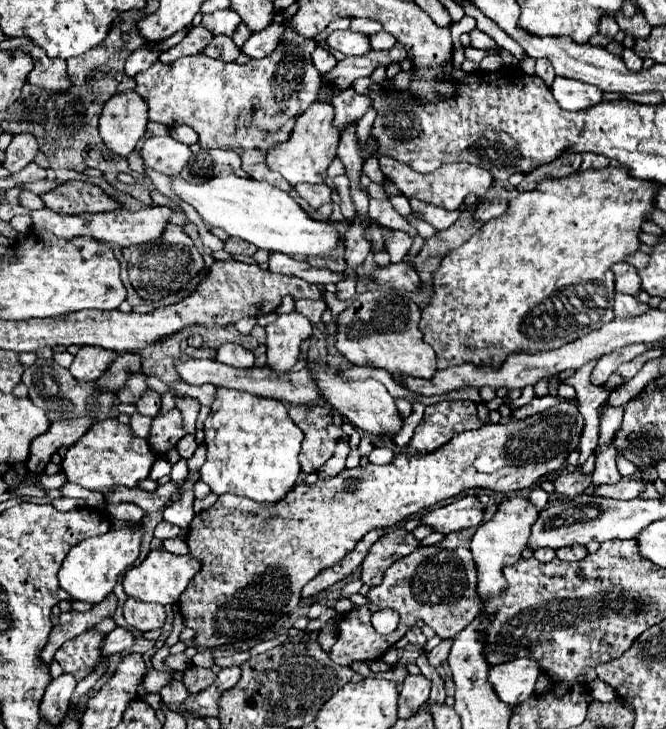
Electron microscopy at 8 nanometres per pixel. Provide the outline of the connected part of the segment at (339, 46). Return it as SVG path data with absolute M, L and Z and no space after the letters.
M352 29L346 31L332 31L326 39L326 45L330 49L336 49L344 55L362 55L372 49L370 39L364 33L354 33Z

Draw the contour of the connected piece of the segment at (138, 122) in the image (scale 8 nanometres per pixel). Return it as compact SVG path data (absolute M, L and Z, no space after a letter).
M128 89L106 101L98 127L106 147L122 157L128 157L128 153L144 135L146 123L148 109L144 99L134 89Z

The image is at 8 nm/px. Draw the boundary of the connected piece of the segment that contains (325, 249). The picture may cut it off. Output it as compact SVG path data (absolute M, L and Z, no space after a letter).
M222 173L206 183L194 185L176 177L174 191L178 197L190 203L208 225L222 227L228 235L246 239L260 249L312 257L334 253L334 249L338 249L342 243L336 223L312 219L286 191L266 181L242 179L234 173Z

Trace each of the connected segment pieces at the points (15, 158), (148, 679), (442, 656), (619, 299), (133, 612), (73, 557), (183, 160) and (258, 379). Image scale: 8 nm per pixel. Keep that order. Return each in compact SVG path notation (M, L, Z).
M20 133L14 135L12 143L6 149L6 161L4 167L10 173L16 173L20 169L24 169L28 163L34 161L38 153L38 139L32 133Z
M152 669L144 677L144 689L150 693L160 693L160 689L168 685L168 681L170 681L170 673L158 673L156 669Z
M444 639L440 645L436 645L436 647L428 653L428 661L430 661L430 665L432 665L432 667L442 665L442 663L446 661L446 657L448 657L450 647L452 647L452 639Z
M616 293L614 297L614 315L616 317L638 317L650 309L648 303L640 303L636 297Z
M128 599L124 605L124 619L130 627L138 631L152 631L164 625L164 607L158 603L142 603L136 599Z
M130 529L108 531L106 535L80 541L76 547L70 549L70 553L64 559L64 565L58 571L60 587L66 593L70 593L72 599L86 603L100 603L114 589L116 577L138 559L140 541L142 541L142 533Z
M170 135L150 137L144 141L144 147L142 147L144 165L168 177L176 177L188 165L190 155L192 155L190 147L172 139Z
M188 359L188 361L176 361L174 363L176 371L180 373L180 377L190 385L204 385L204 383L212 383L216 387L226 387L237 389L258 395L258 397L270 397L270 399L278 399L284 403L326 403L324 395L320 393L312 373L304 367L300 371L294 373L272 373L266 367L252 367L252 369L234 369L228 365L218 363L216 359Z

